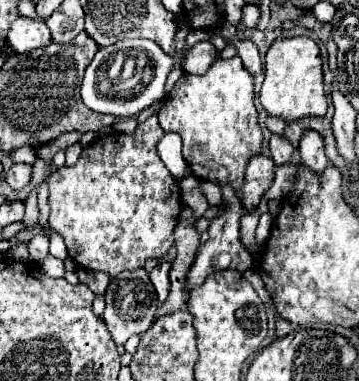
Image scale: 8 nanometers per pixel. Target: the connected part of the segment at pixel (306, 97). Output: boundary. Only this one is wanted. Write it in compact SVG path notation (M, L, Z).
M307 36L275 40L265 56L265 82L259 98L269 116L279 116L289 122L307 116L325 116L327 96L323 90L323 70L317 42Z

